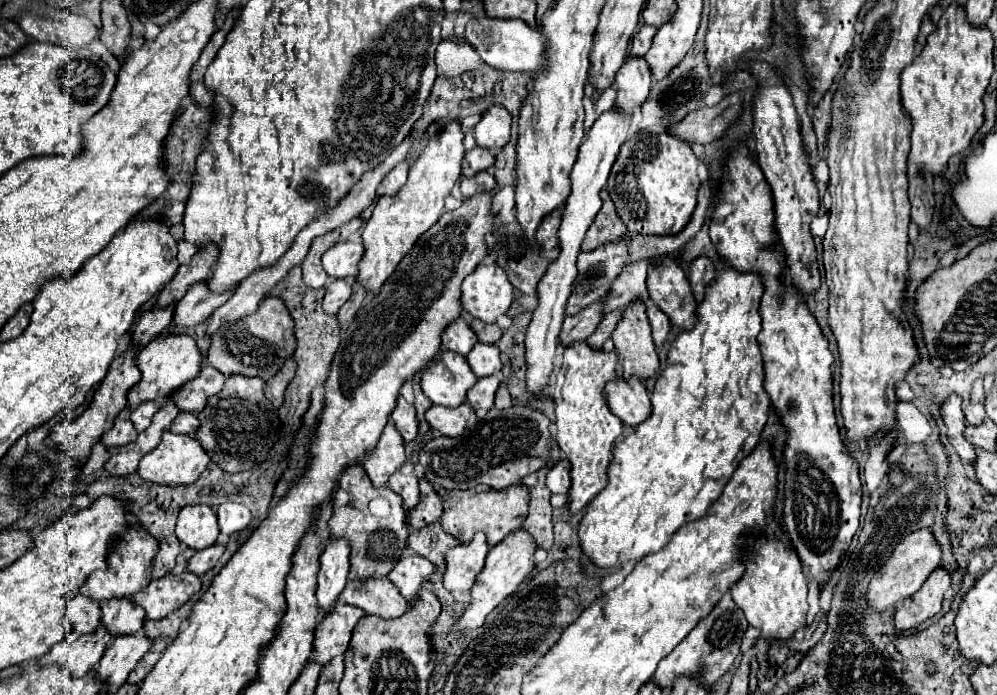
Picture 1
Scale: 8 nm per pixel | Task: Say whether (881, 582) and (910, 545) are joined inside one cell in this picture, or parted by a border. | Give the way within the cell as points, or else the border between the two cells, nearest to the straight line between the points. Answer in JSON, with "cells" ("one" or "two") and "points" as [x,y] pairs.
{"cells":"one","points":[[898,565]]}

